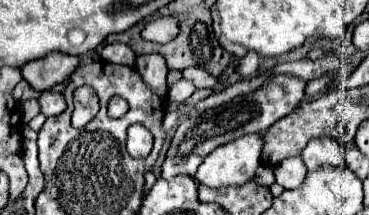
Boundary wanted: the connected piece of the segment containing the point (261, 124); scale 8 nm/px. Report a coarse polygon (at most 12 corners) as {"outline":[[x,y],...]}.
{"outline":[[278,75],[282,87],[238,95],[184,119],[162,177],[194,175],[216,147],[264,133],[304,99],[306,81]]}

